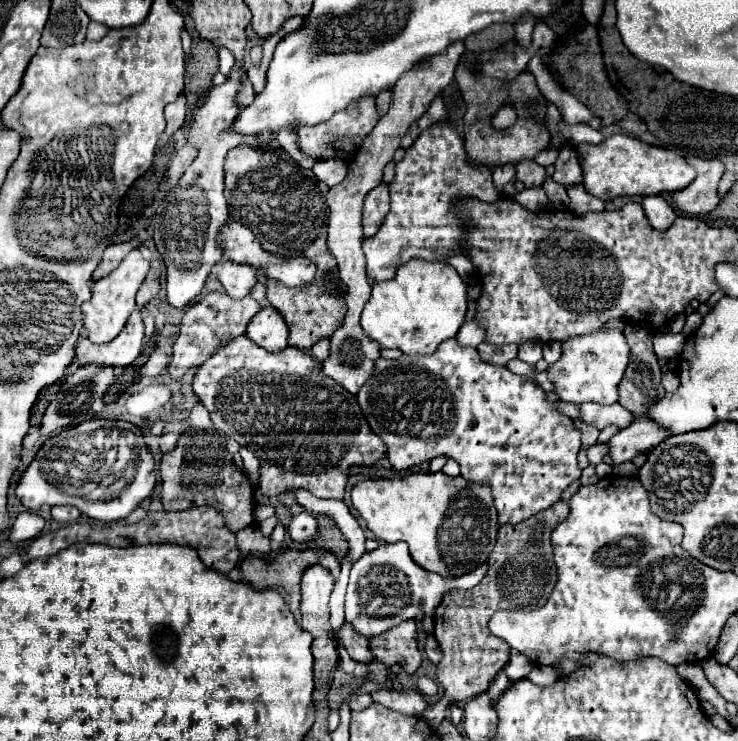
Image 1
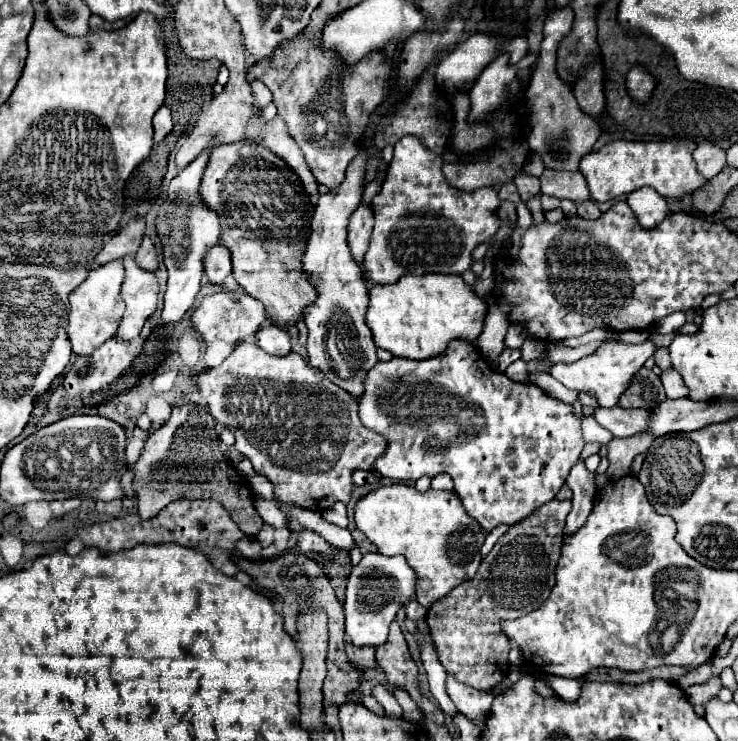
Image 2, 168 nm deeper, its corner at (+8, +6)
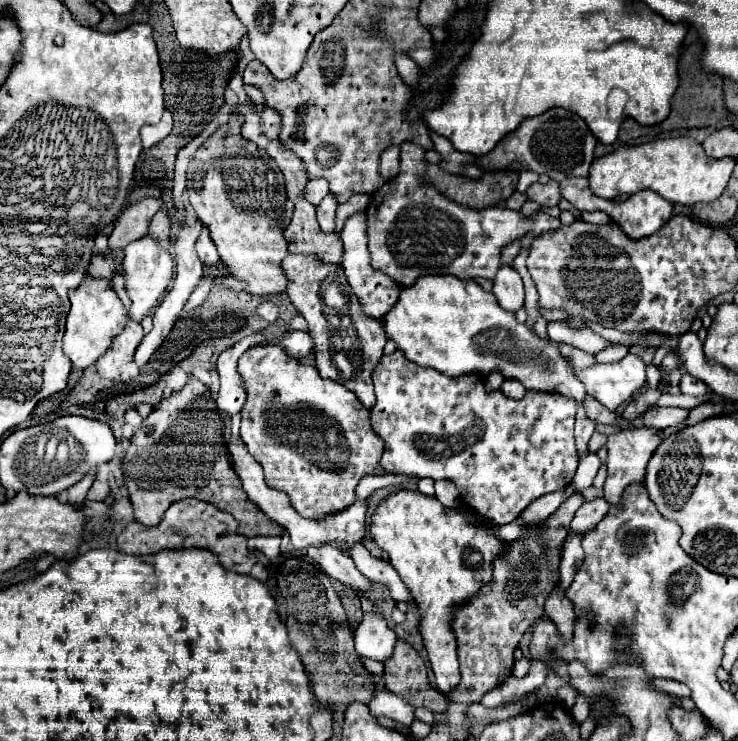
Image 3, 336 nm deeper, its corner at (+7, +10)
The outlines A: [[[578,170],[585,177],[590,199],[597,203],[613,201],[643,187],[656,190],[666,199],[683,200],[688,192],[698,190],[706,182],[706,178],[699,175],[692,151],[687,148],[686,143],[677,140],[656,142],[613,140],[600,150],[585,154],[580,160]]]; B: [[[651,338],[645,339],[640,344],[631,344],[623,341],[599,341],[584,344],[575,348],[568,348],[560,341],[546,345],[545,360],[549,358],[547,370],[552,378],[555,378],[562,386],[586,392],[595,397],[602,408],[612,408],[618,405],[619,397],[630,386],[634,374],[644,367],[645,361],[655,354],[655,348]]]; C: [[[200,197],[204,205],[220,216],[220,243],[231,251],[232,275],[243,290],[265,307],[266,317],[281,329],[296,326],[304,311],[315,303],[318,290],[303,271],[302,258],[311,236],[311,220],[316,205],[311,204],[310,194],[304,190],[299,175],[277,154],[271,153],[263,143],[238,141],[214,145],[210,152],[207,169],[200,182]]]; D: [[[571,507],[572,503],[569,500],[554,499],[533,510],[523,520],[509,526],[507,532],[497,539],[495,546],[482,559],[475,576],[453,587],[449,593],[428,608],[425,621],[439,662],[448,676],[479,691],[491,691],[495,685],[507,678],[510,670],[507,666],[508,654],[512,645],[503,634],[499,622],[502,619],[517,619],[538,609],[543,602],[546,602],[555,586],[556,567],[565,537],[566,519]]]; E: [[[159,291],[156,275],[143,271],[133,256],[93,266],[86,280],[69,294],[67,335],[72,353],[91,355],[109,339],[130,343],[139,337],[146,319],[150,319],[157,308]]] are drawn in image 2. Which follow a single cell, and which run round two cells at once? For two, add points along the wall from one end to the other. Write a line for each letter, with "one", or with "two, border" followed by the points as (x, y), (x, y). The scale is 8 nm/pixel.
A: one
B: two, border (604, 342), (590, 353), (572, 362), (557, 362), (549, 365)
C: one
D: one
E: two, border (123, 259), (124, 277), (120, 297), (125, 305), (125, 309), (112, 335), (113, 338)

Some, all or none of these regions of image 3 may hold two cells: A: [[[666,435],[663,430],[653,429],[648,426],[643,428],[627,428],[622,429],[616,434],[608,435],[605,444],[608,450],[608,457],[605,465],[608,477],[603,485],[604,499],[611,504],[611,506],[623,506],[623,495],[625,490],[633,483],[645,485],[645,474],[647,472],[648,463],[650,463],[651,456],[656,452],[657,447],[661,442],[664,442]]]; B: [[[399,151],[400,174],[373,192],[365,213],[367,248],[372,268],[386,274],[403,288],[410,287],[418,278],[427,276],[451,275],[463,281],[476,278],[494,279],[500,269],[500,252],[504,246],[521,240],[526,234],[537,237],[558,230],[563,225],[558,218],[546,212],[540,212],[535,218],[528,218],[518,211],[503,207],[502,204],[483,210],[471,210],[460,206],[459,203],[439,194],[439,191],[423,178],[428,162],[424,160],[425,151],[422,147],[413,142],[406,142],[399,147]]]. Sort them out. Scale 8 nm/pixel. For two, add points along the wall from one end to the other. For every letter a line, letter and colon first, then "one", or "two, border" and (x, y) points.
A: one
B: one

